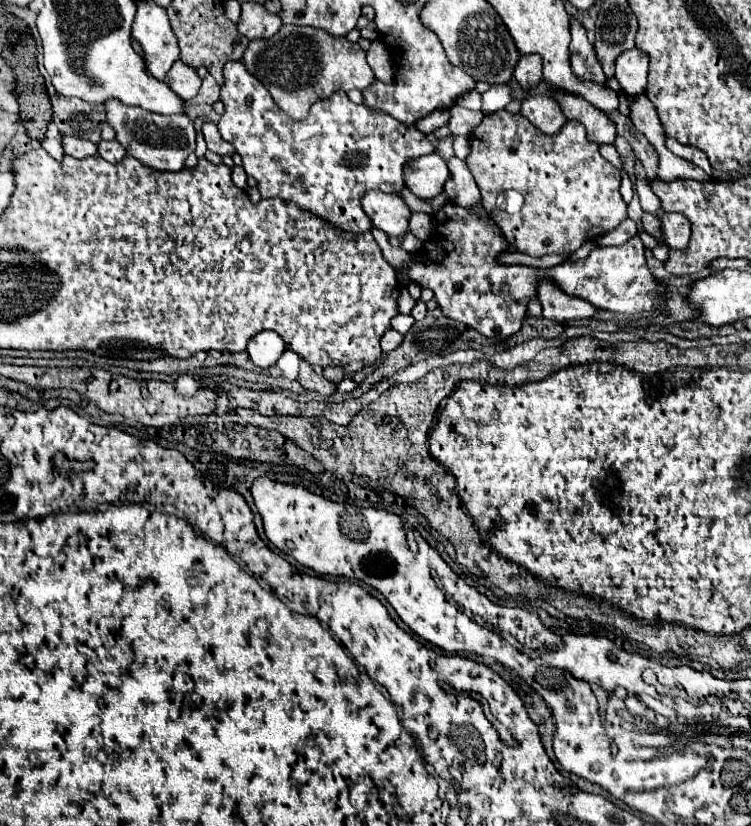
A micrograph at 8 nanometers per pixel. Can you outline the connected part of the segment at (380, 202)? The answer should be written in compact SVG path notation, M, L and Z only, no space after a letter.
M367 191L361 197L361 207L373 225L387 235L403 237L409 231L409 207L397 193Z

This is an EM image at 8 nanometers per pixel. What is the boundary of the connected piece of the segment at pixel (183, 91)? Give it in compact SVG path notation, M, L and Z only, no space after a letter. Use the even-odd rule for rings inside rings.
M177 61L177 65L173 65L173 69L167 73L165 83L185 101L193 99L201 87L201 77L197 75L197 71L189 65L185 65L183 61Z

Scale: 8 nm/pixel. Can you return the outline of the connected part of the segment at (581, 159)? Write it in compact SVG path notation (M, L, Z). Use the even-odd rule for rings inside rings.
M505 109L489 113L483 117L479 127L471 133L471 155L467 157L467 167L471 169L475 183L483 197L483 207L499 229L503 229L513 251L521 251L533 257L553 255L553 253L573 253L581 247L583 241L599 239L603 233L615 229L623 219L627 219L627 203L619 193L621 175L619 171L601 157L599 145L591 143L585 137L585 127L579 121L569 121L565 129L557 135L545 135L535 129L521 113L513 115ZM515 189L525 197L521 215L507 215L499 211L495 199L499 191Z

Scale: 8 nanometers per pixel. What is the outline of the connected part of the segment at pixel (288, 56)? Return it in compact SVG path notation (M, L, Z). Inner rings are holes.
M283 25L273 39L251 41L243 63L293 119L305 119L313 103L331 97L339 89L363 91L375 79L365 61L365 51L357 43L349 43L345 37L329 37L329 33L321 33L321 29L297 25Z

